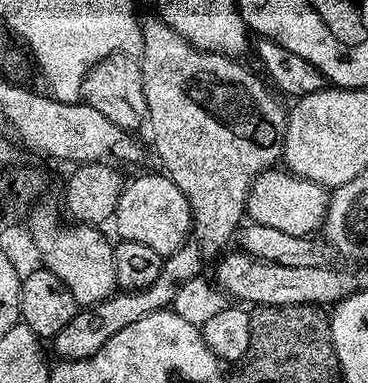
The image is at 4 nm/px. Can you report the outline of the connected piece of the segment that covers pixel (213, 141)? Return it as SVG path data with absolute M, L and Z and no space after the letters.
M152 16L149 22L145 21L142 29L144 43L138 61L142 72L142 92L146 96L148 109L146 126L152 129L152 146L164 165L161 166L163 173L174 184L178 184L190 204L192 233L183 246L165 257L162 272L158 272L158 280L154 280L154 284L144 290L117 292L106 300L95 302L93 306L77 309L74 320L70 320L70 324L66 324L66 328L62 328L62 332L58 332L54 339L55 357L65 362L94 356L94 352L98 352L98 348L102 348L110 336L122 332L122 328L134 324L134 320L142 320L142 316L150 316L150 312L169 309L174 296L178 296L178 288L182 288L186 280L201 277L204 261L212 257L215 259L229 249L228 241L232 233L236 229L237 233L245 221L248 189L252 187L252 182L262 171L273 169L282 158L288 110L279 102L281 99L277 91L259 73L256 75L254 71L247 70L240 63L243 61L235 57L197 49L159 16Z

